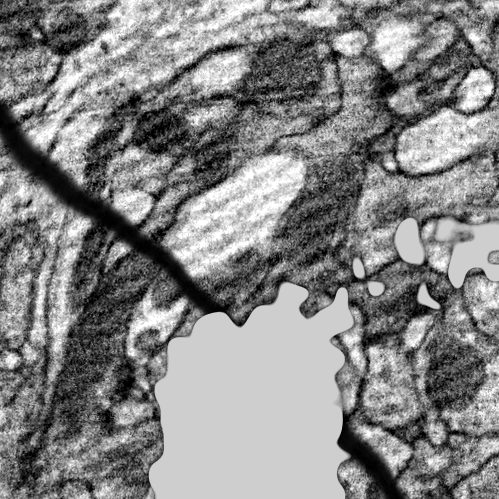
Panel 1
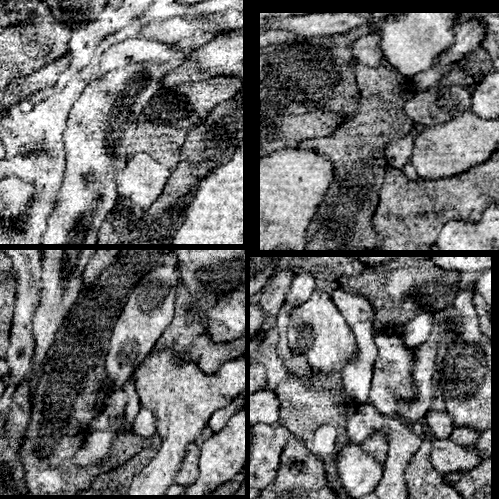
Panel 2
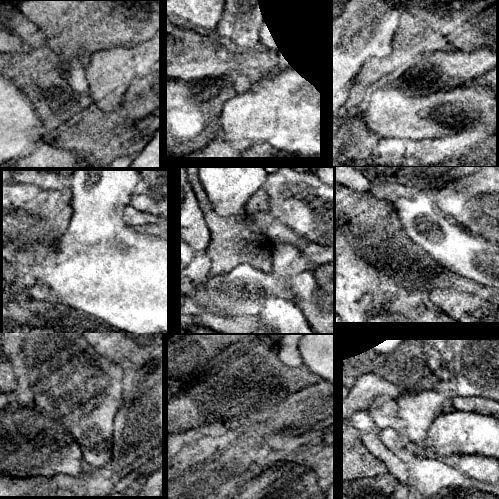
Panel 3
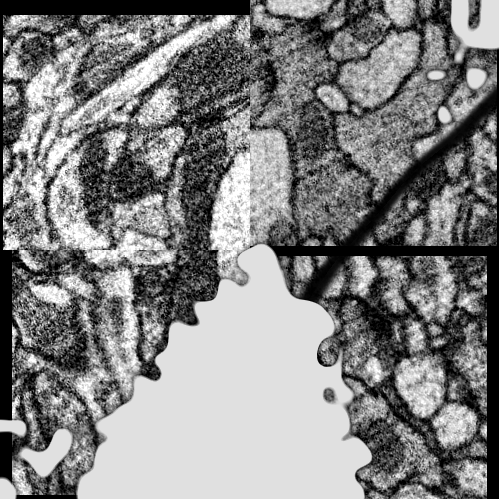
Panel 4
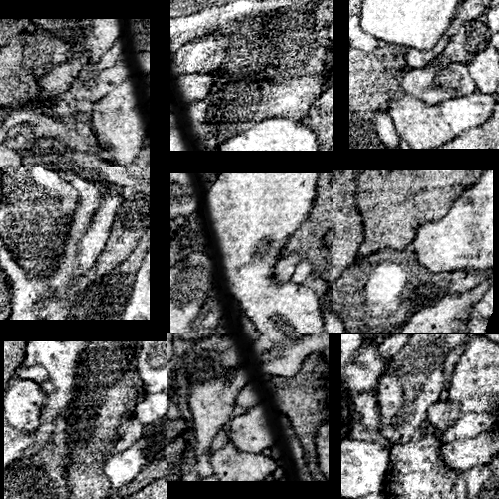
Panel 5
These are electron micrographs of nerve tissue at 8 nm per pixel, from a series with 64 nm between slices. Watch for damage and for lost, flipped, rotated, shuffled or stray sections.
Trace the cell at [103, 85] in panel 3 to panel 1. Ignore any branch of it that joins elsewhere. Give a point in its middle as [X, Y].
[443, 139]

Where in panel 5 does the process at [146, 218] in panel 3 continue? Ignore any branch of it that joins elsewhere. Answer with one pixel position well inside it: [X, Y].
[286, 267]

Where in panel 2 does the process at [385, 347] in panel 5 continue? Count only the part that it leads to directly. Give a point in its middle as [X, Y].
[416, 332]

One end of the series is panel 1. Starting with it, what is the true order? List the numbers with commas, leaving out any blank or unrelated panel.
1, 2, 4, 5, 3

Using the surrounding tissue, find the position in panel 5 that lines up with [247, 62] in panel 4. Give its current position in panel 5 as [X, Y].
[313, 44]

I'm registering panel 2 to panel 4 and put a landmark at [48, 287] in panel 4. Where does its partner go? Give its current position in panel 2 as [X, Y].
[30, 187]

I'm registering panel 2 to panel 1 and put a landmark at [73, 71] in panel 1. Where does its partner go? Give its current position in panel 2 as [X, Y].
[82, 49]

